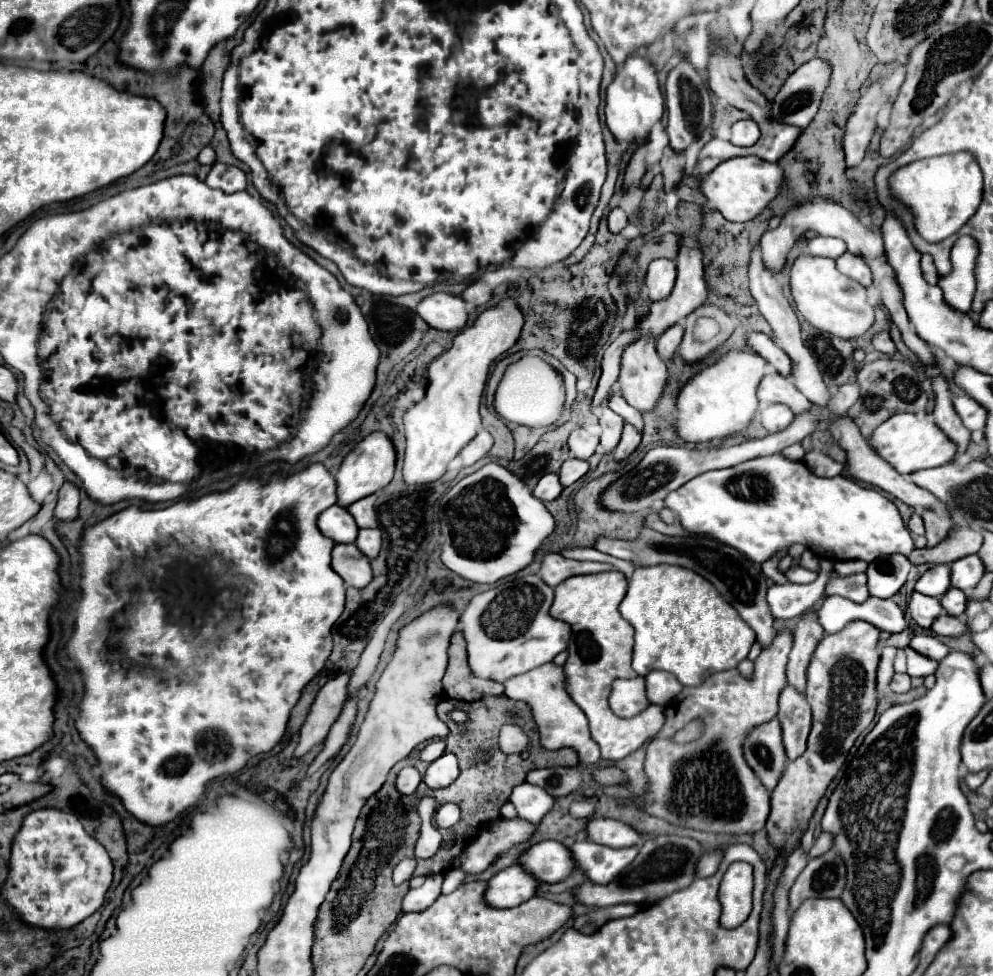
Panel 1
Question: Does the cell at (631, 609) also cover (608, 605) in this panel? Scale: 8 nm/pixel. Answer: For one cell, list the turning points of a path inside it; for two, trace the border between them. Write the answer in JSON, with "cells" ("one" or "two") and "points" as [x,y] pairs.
{"cells":"two","points":[[629,581],[627,594],[620,604],[619,611],[622,618],[627,620],[627,623],[630,623],[634,629],[633,660],[631,665],[637,675]]}

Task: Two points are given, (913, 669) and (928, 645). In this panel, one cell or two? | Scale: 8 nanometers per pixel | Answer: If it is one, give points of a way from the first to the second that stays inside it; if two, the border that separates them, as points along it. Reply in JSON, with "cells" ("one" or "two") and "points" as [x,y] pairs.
{"cells":"two","points":[[908,647],[913,648],[916,652],[918,652],[918,654],[922,654],[922,656],[926,656],[926,658],[929,658],[930,660],[938,661]]}

